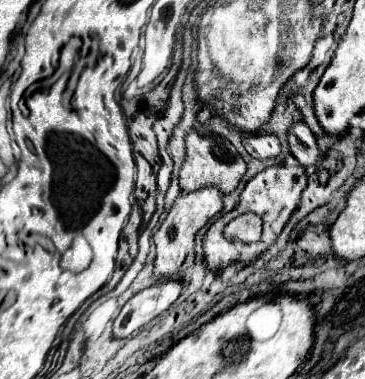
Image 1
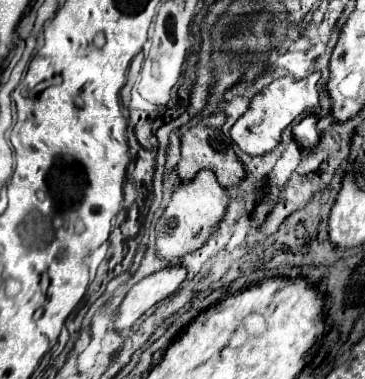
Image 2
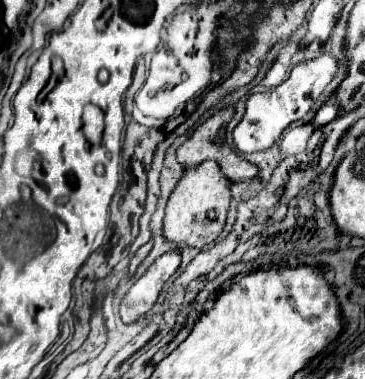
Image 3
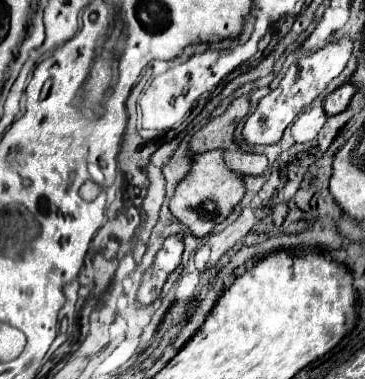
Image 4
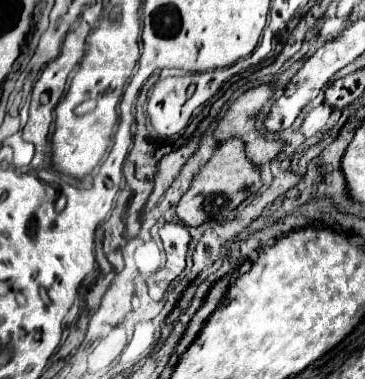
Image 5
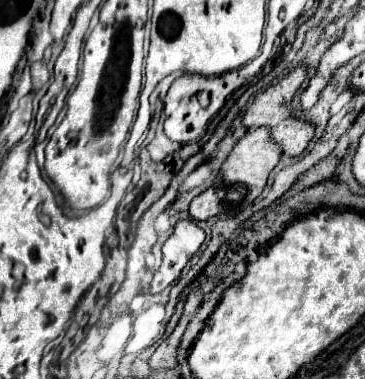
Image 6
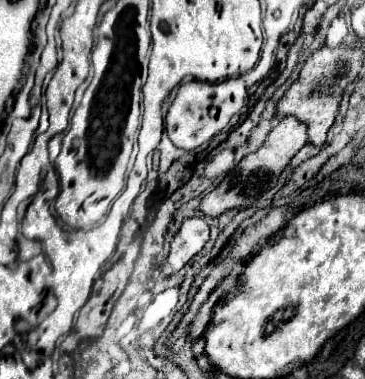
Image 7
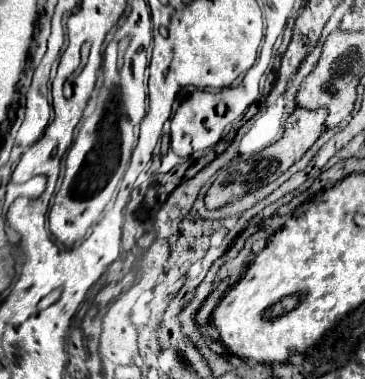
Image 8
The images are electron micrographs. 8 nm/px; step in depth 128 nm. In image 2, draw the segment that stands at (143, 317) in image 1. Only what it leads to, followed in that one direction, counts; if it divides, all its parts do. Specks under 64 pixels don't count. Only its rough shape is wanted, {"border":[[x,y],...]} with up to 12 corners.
{"border":[[178,264],[134,284],[114,316],[130,330],[186,280]]}

